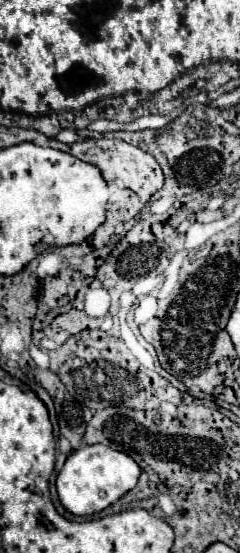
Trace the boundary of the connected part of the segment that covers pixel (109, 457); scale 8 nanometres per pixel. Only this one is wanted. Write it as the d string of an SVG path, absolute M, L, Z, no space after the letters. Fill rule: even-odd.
M105 444L81 446L71 452L57 476L57 492L61 504L75 516L89 516L105 510L109 504L119 500L123 494L135 488L141 468L125 452L117 452Z

